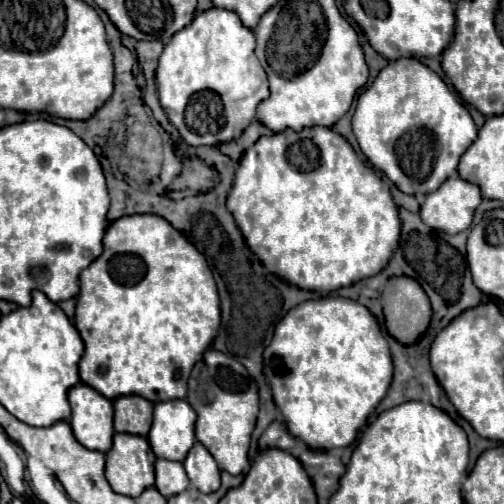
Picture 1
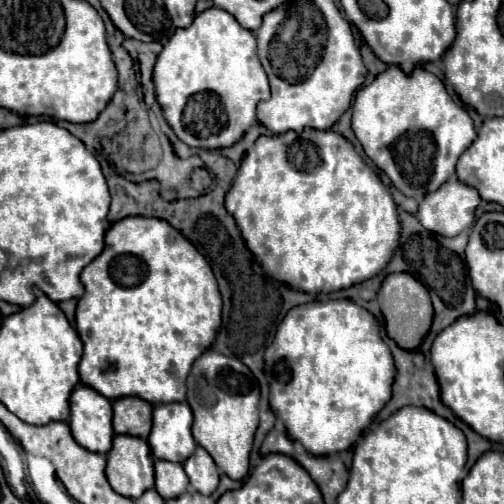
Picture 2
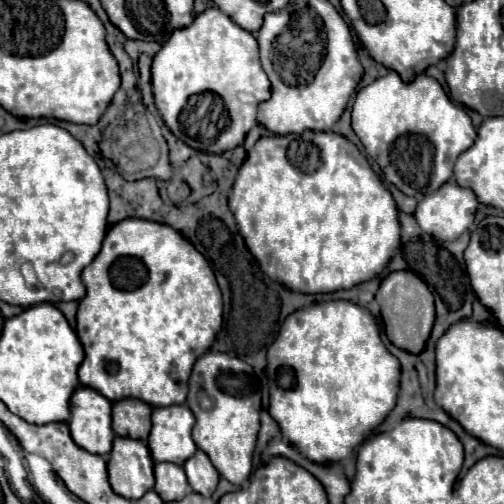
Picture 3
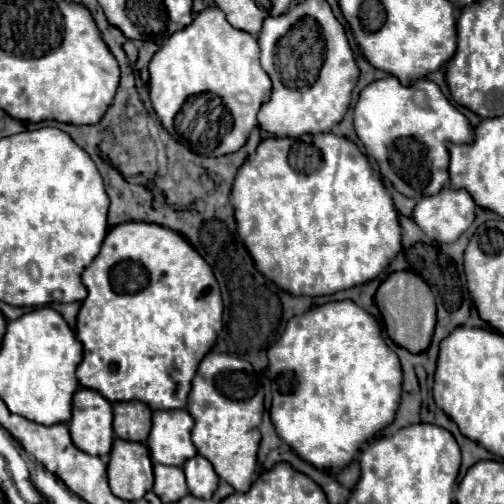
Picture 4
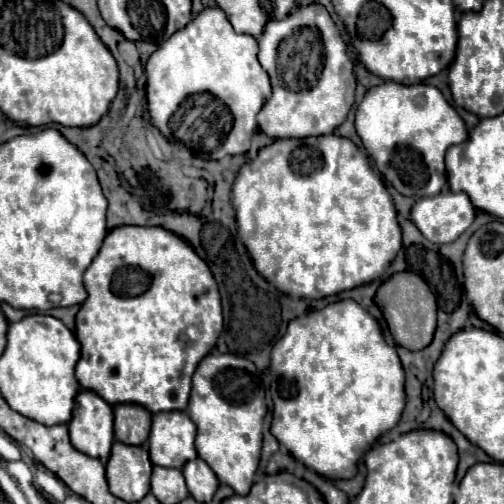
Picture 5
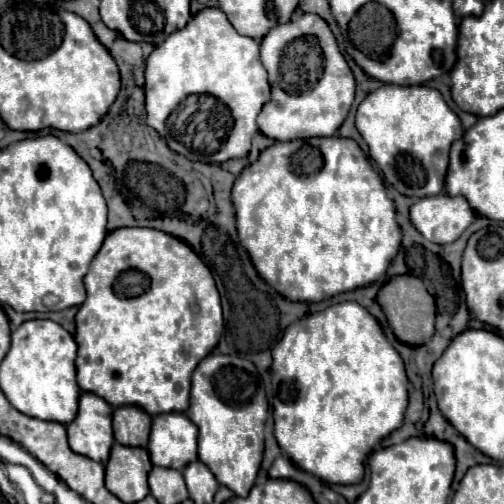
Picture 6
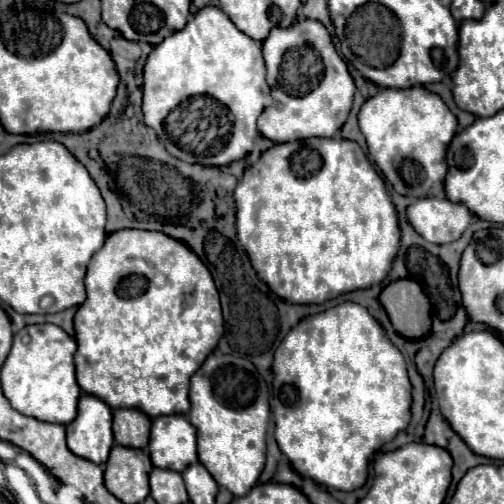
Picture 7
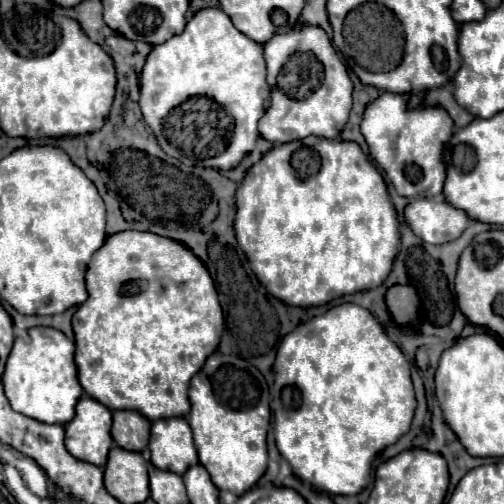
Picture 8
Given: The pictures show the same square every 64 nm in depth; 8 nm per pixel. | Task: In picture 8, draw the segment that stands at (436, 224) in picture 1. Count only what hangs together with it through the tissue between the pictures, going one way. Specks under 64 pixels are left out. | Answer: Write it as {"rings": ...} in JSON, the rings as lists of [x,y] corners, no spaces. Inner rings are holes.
{"rings":[[[420,198],[406,206],[406,222],[424,242],[444,244],[460,238],[468,226],[468,216],[448,202]]]}

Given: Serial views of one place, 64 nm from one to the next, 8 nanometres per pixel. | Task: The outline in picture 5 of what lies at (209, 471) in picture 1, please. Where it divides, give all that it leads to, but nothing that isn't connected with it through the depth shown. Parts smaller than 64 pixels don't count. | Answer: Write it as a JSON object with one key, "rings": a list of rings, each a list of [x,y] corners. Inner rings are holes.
{"rings":[[[202,458],[190,460],[182,468],[182,472],[184,472],[184,478],[186,478],[188,492],[190,492],[190,496],[194,500],[198,500],[198,502],[212,500],[212,496],[214,496],[214,492],[218,488],[218,478]]]}

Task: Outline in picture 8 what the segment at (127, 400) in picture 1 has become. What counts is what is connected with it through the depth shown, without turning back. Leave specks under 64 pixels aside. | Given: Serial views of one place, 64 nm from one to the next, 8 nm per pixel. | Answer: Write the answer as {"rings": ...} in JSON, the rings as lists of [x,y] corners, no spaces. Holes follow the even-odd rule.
{"rings":[[[116,410],[112,422],[112,438],[114,442],[130,452],[142,452],[148,446],[150,422],[132,410]]]}

